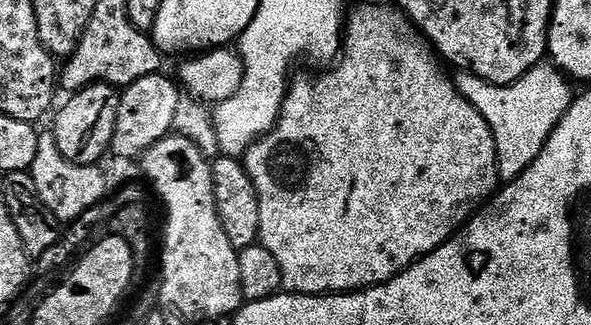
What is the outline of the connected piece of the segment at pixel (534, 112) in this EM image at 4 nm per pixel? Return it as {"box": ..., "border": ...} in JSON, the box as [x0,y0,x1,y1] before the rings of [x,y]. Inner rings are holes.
{"box":[456,62,575,182],"border":[[[551,62],[537,64],[510,84],[492,84],[470,72],[458,71],[456,75],[457,91],[491,126],[497,147],[497,175],[505,182],[519,178],[539,158],[539,150],[547,146],[547,138],[551,138],[575,99],[574,85]]]}

